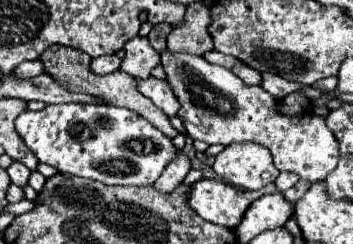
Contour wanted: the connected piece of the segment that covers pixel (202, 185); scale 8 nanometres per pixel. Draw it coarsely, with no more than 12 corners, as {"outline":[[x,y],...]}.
{"outline":[[216,178],[190,186],[188,206],[206,222],[236,228],[256,198]]}

